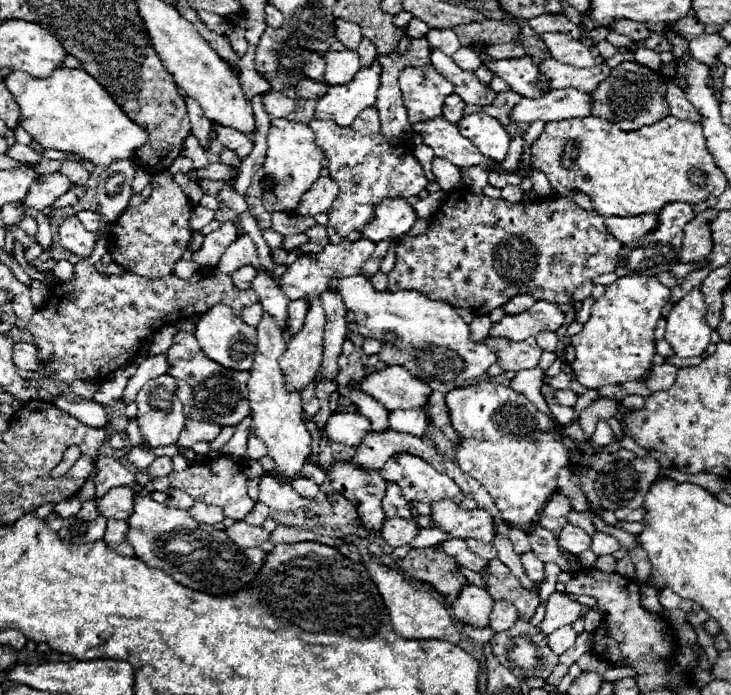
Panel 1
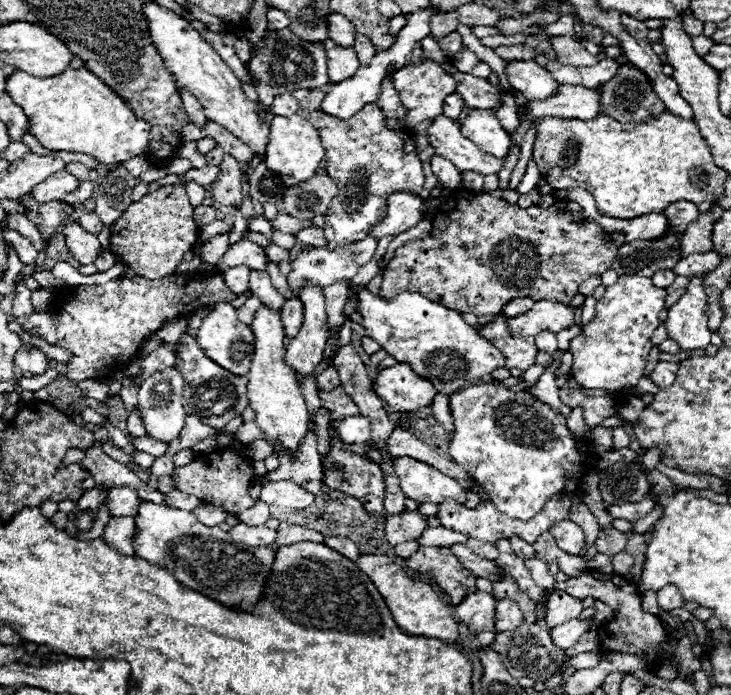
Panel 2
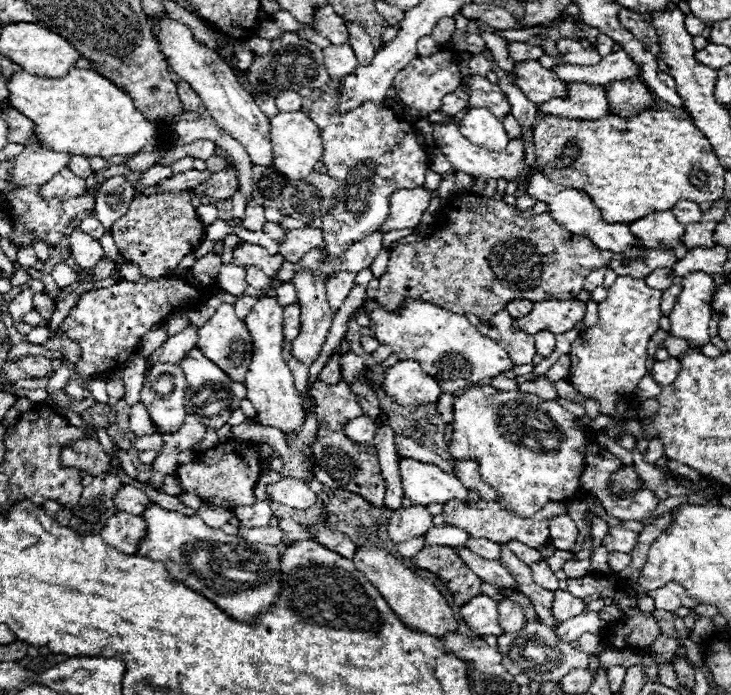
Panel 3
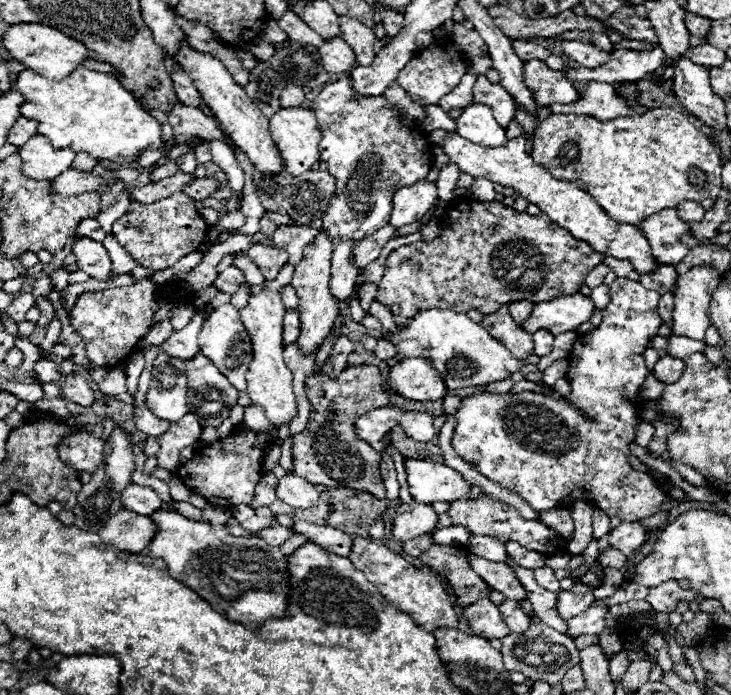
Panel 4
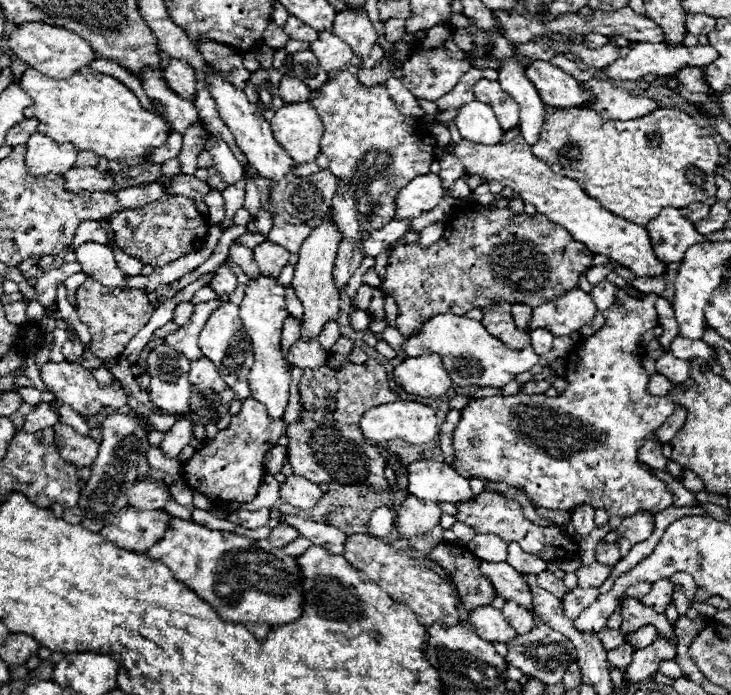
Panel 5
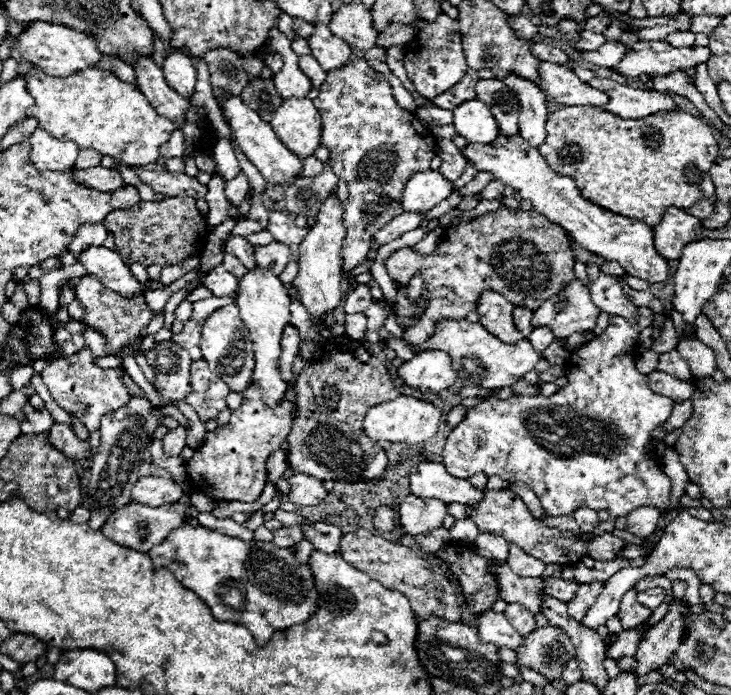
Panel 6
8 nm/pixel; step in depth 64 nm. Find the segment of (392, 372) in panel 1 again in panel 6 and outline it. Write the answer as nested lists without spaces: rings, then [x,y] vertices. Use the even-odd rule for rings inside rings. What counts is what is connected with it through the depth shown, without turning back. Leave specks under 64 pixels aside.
[[[440,350],[416,354],[412,360],[398,366],[396,374],[410,388],[434,394],[454,386],[456,382],[456,372],[450,366],[450,356]]]

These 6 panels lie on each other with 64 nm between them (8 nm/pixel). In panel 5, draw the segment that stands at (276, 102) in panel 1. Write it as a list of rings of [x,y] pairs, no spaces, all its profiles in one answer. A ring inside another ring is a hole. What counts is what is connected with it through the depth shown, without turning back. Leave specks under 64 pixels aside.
[[[288,74],[282,78],[280,82],[280,96],[286,104],[294,104],[294,102],[302,102],[302,100],[308,100],[308,94],[310,94],[310,88],[296,80],[296,78],[290,78]]]

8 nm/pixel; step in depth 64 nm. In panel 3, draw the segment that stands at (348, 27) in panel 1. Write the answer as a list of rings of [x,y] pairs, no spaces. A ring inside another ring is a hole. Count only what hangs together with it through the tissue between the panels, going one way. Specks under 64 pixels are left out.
[[[330,4],[320,6],[314,16],[314,26],[316,30],[326,36],[332,44],[346,44],[348,42],[348,28],[344,24],[344,18],[338,16]]]

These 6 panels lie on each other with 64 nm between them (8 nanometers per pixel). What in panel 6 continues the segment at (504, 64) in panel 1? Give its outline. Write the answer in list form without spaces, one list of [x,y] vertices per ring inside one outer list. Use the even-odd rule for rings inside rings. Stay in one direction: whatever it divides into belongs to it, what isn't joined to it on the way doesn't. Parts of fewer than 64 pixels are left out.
[[[540,62],[538,66],[540,88],[544,96],[562,106],[602,106],[606,104],[606,94],[580,82],[578,76],[554,62]]]

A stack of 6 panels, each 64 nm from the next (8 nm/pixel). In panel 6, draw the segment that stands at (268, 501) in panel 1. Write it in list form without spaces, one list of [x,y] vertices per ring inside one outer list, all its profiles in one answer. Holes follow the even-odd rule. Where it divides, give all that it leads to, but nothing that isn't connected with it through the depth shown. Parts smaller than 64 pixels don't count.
[[[294,474],[288,478],[290,482],[290,492],[288,492],[288,500],[292,504],[298,504],[298,506],[316,506],[320,504],[328,492],[324,490],[322,482],[308,476],[308,474]]]

